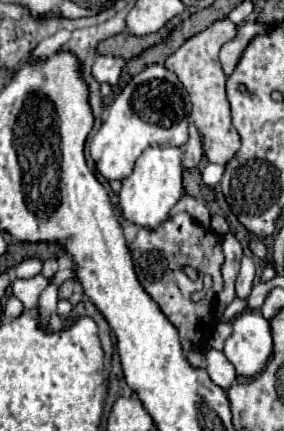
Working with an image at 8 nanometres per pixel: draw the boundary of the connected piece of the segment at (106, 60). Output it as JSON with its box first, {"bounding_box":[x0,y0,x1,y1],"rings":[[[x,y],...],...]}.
{"bounding_box":[91,56,125,86],"rings":[[[97,56],[93,66],[91,66],[91,74],[99,84],[111,84],[115,86],[121,74],[121,68],[125,66],[123,58],[117,56]]]}

